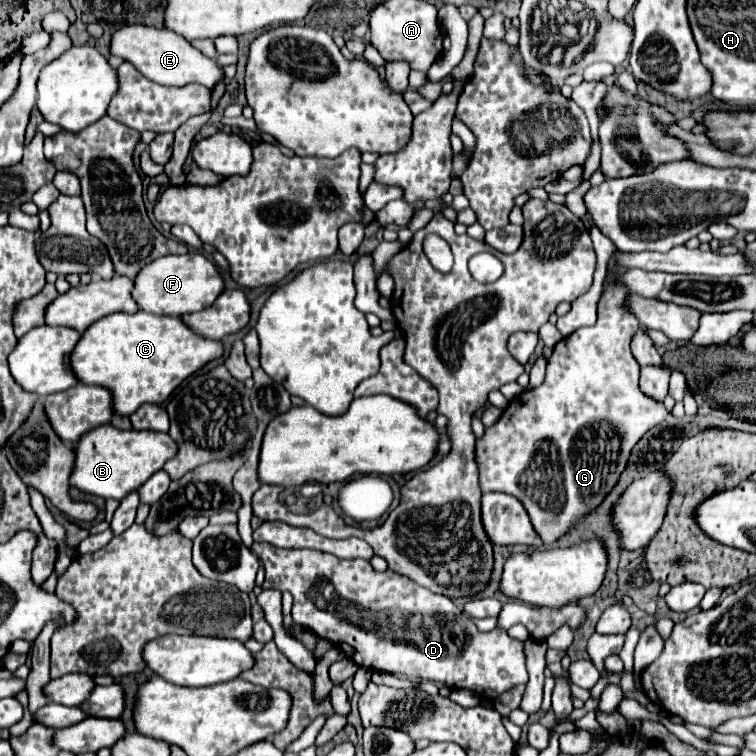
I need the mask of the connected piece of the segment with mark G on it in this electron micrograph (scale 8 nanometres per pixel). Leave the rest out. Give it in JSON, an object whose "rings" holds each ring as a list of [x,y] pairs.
{"rings":[[[611,278],[599,300],[597,322],[563,338],[553,348],[543,384],[521,392],[515,402],[507,406],[503,416],[493,426],[485,428],[485,434],[475,442],[481,492],[509,492],[509,496],[519,498],[527,508],[535,532],[545,544],[557,540],[575,520],[583,518],[611,492],[619,474],[625,470],[629,452],[637,440],[667,418],[665,406],[639,390],[639,364],[629,350],[629,344],[639,330],[639,322],[633,314],[625,312],[625,296],[627,290],[617,286],[615,278]]]}

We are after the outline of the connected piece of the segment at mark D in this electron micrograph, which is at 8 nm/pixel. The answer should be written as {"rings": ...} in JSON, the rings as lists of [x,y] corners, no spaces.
{"rings":[[[255,542],[251,548],[263,562],[265,566],[265,582],[273,582],[271,586],[277,590],[289,590],[293,594],[293,622],[305,628],[311,628],[319,638],[325,638],[329,642],[333,642],[339,650],[345,652],[347,658],[351,658],[357,666],[361,668],[371,668],[371,670],[379,670],[379,672],[389,672],[389,674],[403,674],[403,676],[415,676],[419,680],[431,680],[431,682],[439,682],[439,684],[447,684],[449,688],[467,688],[475,694],[479,694],[483,700],[497,700],[503,692],[511,690],[515,684],[527,684],[527,668],[525,668],[525,650],[523,650],[523,642],[517,638],[511,638],[507,634],[507,630],[503,628],[495,628],[491,632],[479,632],[475,622],[461,612],[461,608],[447,596],[439,596],[419,584],[415,584],[411,578],[403,576],[403,574],[395,574],[391,570],[385,572],[375,572],[375,568],[371,568],[371,564],[367,560],[339,560],[331,554],[319,552],[319,550],[285,550],[285,548],[277,548],[271,546],[267,542]]]}

